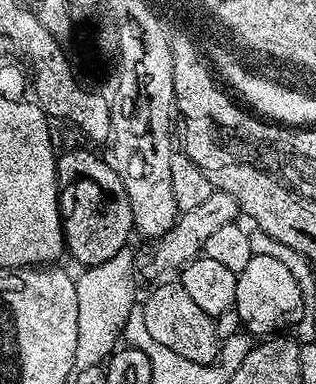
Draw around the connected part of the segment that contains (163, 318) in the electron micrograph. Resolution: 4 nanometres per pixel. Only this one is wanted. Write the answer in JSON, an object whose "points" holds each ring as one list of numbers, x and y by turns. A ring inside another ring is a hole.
{"points":[[179,281,164,282,152,290,152,295,142,302,146,316,146,328,154,335,158,344,166,344,166,348,174,348,178,356,186,356,186,360,215,363,218,357,218,339,216,323,213,315,202,312,198,304,186,293]]}

